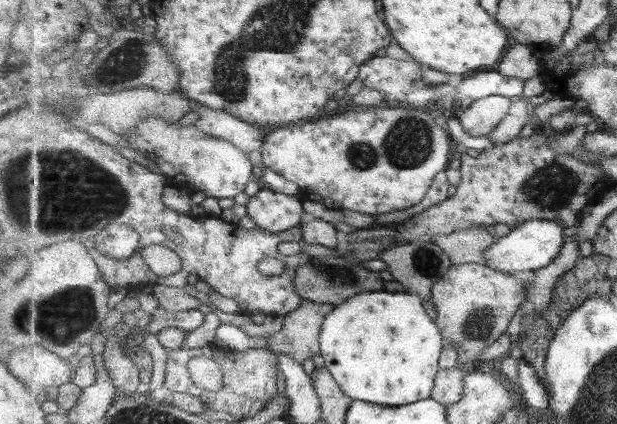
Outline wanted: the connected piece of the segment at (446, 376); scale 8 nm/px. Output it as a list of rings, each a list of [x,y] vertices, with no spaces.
[[[464,366],[440,369],[430,398],[447,407],[457,403],[462,398],[463,380],[469,370]]]

